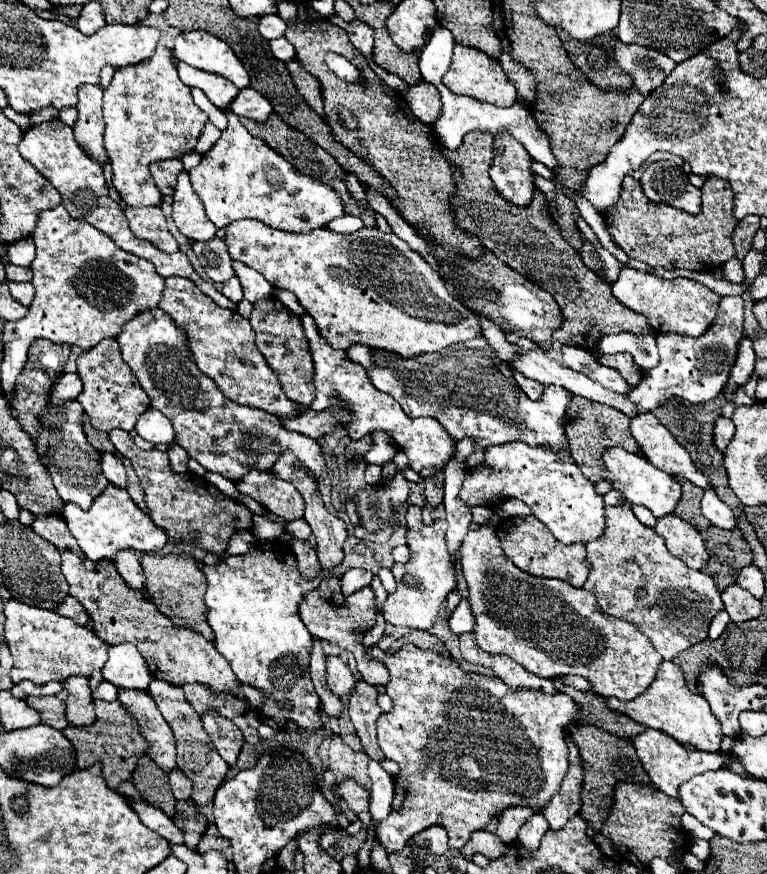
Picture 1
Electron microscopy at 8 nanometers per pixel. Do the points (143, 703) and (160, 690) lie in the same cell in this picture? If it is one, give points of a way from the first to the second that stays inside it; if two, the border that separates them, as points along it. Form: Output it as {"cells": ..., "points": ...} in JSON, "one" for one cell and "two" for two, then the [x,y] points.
{"cells":"two","points":[[147,690],[152,699],[157,703],[162,717],[172,728],[177,747],[177,768]]}

